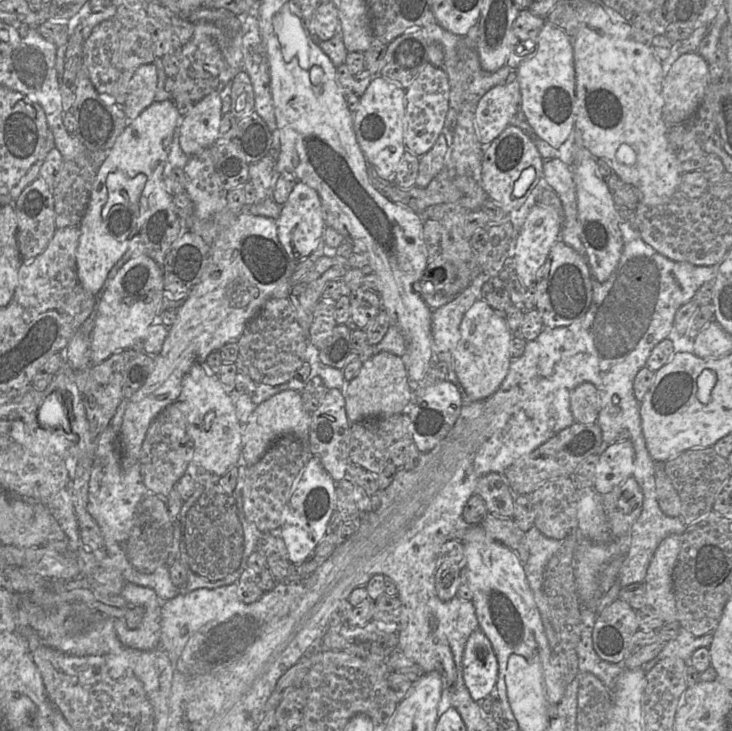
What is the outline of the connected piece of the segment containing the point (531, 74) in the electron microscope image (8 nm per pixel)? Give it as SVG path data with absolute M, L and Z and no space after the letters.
M544 19L534 53L521 62L516 72L525 119L540 139L559 148L572 133L577 117L574 51L569 37Z

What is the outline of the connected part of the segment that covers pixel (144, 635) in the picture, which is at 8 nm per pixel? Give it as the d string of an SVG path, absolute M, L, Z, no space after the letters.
M148 603L135 606L145 610L141 624L136 629L129 629L123 619L112 619L117 637L126 647L140 651L151 650L160 638L161 606L150 606Z

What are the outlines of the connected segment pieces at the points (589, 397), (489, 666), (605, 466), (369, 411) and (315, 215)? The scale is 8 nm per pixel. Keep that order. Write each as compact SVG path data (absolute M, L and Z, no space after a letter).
M584 382L571 393L570 405L575 422L596 423L600 410L599 391L592 383Z
M478 629L472 632L463 652L463 680L476 702L486 698L496 688L498 661L491 642Z
M630 440L609 445L596 466L593 489L606 495L633 474L635 451Z
M379 352L365 361L358 375L341 390L351 423L385 415L407 413L412 406L413 385L403 358L389 352Z
M298 181L285 204L281 206L276 224L278 239L289 258L295 262L307 259L317 250L319 243L323 240L326 226L321 200L317 192L305 183Z

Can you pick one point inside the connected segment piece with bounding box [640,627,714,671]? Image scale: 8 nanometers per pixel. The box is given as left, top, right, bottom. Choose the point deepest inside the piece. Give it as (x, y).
(685, 644)

